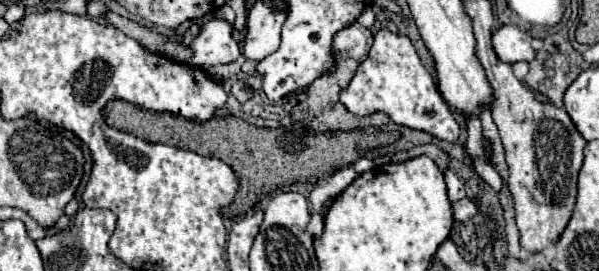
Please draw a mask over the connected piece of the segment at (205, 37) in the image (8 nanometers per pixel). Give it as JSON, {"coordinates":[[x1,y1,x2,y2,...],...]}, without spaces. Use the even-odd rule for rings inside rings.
{"coordinates":[[212,18,202,26,200,34,192,42,192,52,194,56,188,64,198,68,228,64,240,56,240,48,232,34,232,26,216,18]]}

